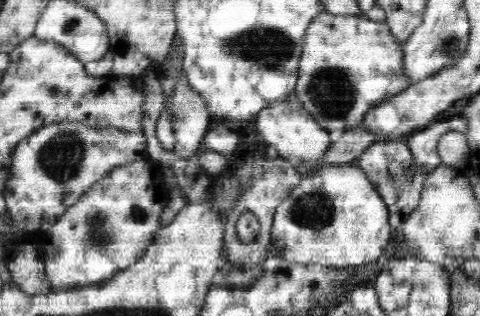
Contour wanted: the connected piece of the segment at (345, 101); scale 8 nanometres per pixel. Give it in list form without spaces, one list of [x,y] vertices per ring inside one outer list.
[[[324,12],[313,18],[313,21],[310,22],[308,29],[306,29],[303,39],[304,44],[301,52],[300,66],[298,67],[298,78],[295,84],[295,93],[293,97],[300,101],[302,108],[307,110],[322,128],[332,132],[334,135],[358,126],[362,123],[362,119],[370,109],[373,109],[381,102],[387,101],[389,98],[396,96],[396,94],[409,89],[409,77],[408,74],[405,74],[404,69],[404,43],[397,42],[397,38],[393,37],[392,30],[389,29],[389,23],[384,20],[382,20],[382,22],[374,22],[373,20],[363,16],[363,14],[333,15]]]

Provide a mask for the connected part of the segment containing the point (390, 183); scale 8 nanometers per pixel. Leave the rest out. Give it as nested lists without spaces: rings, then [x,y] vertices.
[[[404,138],[402,140],[378,139],[366,148],[355,163],[376,186],[378,194],[385,199],[386,206],[389,206],[390,226],[394,229],[401,227],[406,217],[419,205],[427,178],[427,173],[416,166],[407,141]]]

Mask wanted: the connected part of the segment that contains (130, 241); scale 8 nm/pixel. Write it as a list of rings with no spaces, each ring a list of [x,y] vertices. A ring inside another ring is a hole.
[[[147,157],[116,167],[95,182],[48,230],[44,266],[52,290],[99,285],[133,265],[162,227],[161,212],[169,204],[168,192],[160,164]]]

